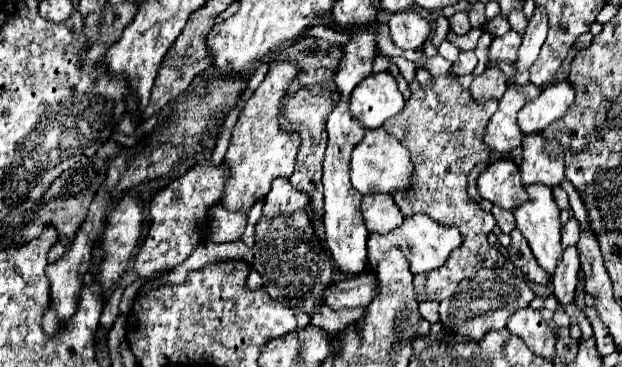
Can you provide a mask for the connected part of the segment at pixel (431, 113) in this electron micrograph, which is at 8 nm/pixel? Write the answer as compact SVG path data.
M439 76L425 86L413 82L409 88L411 98L405 102L403 112L383 124L387 134L403 142L411 150L411 156L415 160L411 190L399 192L393 198L403 216L421 212L431 216L433 220L439 220L441 224L455 224L463 228L463 246L451 252L447 264L443 264L443 268L437 268L435 272L417 274L413 280L419 302L441 302L455 292L461 280L471 278L481 268L493 268L499 258L499 250L487 242L487 234L497 224L493 214L481 210L479 204L467 196L467 172L475 164L487 162L491 156L489 148L485 148L483 144L483 132L489 118L497 110L497 100L483 100L479 104L473 102L471 94L459 86L455 76Z

